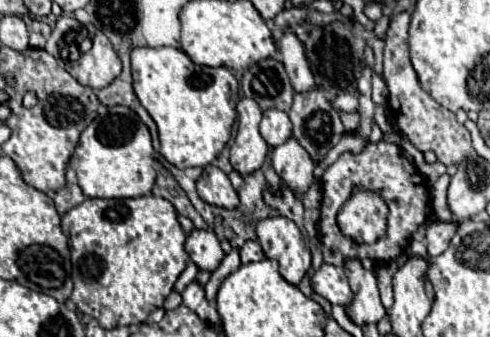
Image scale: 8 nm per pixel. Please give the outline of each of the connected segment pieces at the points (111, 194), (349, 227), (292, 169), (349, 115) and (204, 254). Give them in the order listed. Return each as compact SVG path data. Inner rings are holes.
M125 106L107 108L105 116L97 116L79 138L71 156L77 182L87 198L137 198L151 192L155 184L153 146L147 126Z
M355 188L349 202L337 216L343 234L357 242L375 242L385 234L387 206L385 202L367 190Z
M289 138L285 144L277 146L271 154L271 162L275 172L281 176L281 180L291 186L297 188L299 194L305 194L307 188L313 182L313 162L309 158L309 154L305 152L305 148L297 142L297 138Z
M339 110L339 116L341 116L341 122L343 122L347 134L353 134L359 128L359 122L361 122L359 110L355 110L355 112L343 112L343 110Z
M195 228L185 240L185 252L199 268L211 270L211 272L219 266L219 262L223 258L223 250L211 228L207 228L207 230Z

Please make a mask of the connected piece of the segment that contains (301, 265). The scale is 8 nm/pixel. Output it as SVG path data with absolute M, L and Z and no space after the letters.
M275 216L257 222L259 244L267 258L279 262L279 274L293 286L311 268L311 254L293 220Z

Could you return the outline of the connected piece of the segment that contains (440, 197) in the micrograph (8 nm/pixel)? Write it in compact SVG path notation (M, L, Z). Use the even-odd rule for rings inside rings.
M441 174L433 184L431 184L431 216L437 222L455 222L451 212L447 210L447 186L449 186L449 174Z

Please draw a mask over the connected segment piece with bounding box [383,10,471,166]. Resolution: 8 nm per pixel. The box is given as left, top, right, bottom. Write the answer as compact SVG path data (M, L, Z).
M403 10L391 18L387 36L385 36L385 60L383 60L383 78L389 88L389 110L391 110L391 122L397 124L397 130L413 142L421 152L433 150L437 154L437 160L445 166L459 164L467 158L471 150L471 136L469 130L455 120L455 114L437 104L429 94L425 94L419 86L417 74L409 60L409 22L411 22L413 10Z

